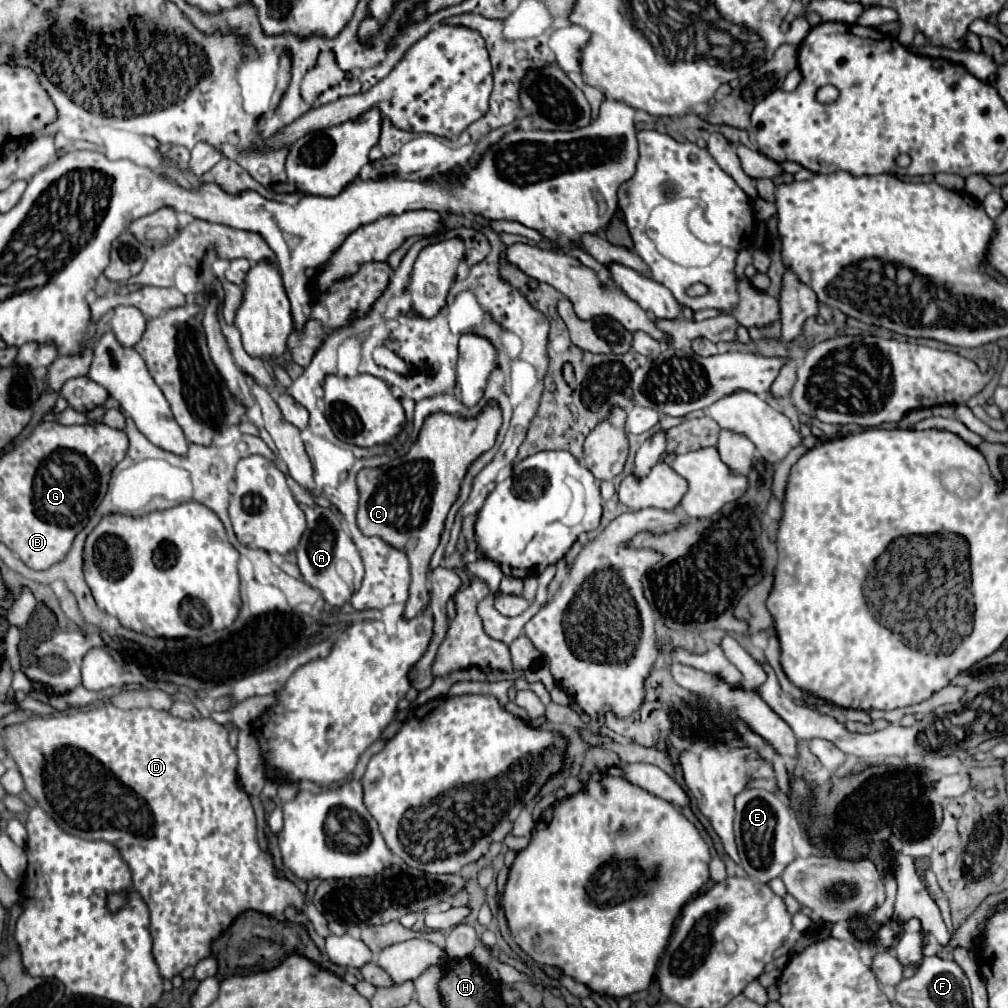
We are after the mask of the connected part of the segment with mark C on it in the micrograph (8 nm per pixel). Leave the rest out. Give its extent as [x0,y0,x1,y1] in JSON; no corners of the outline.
[356,401,502,619]

